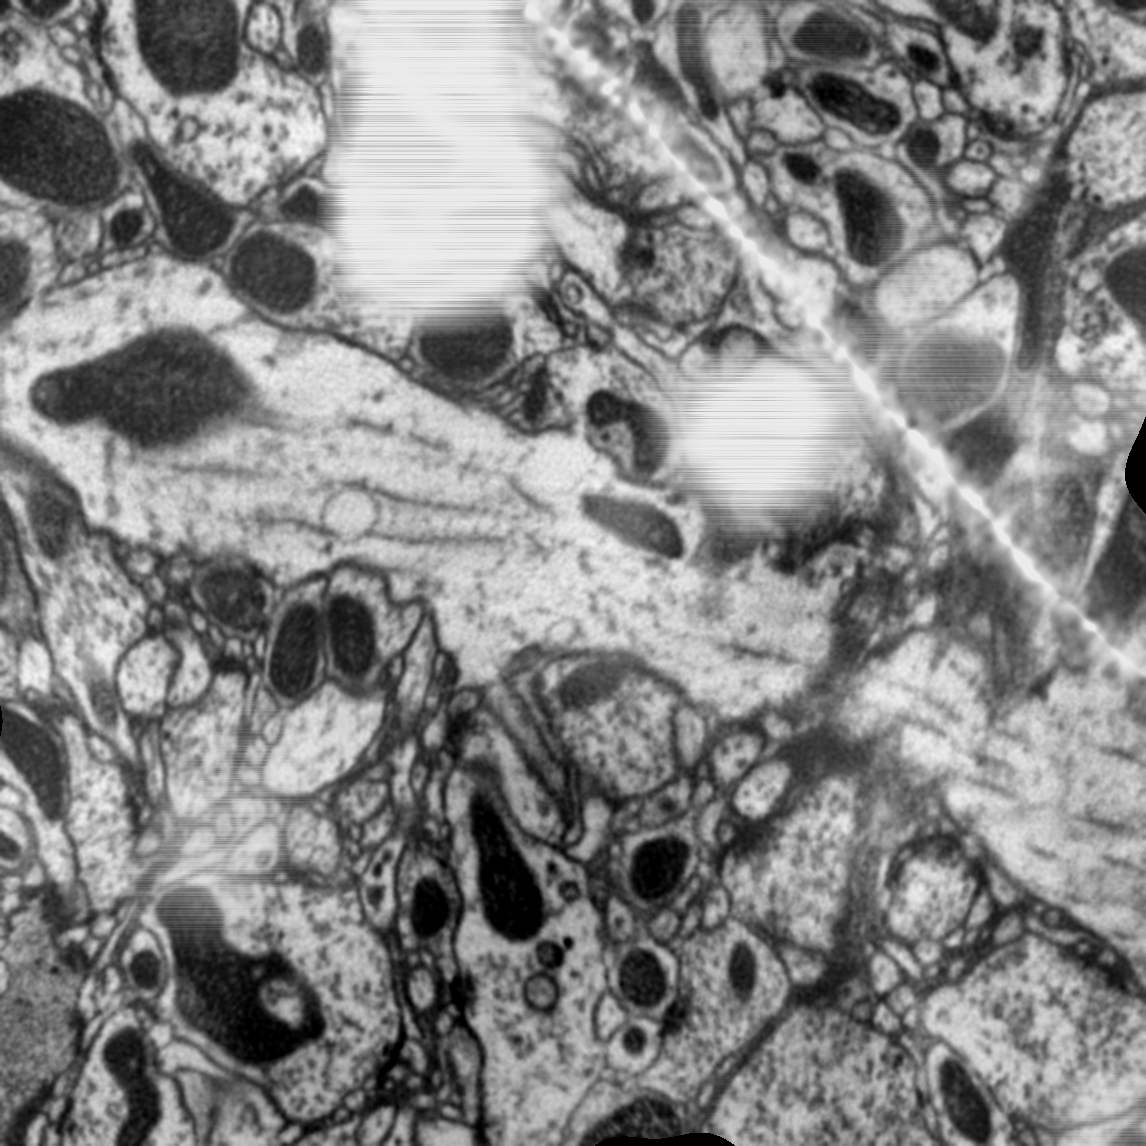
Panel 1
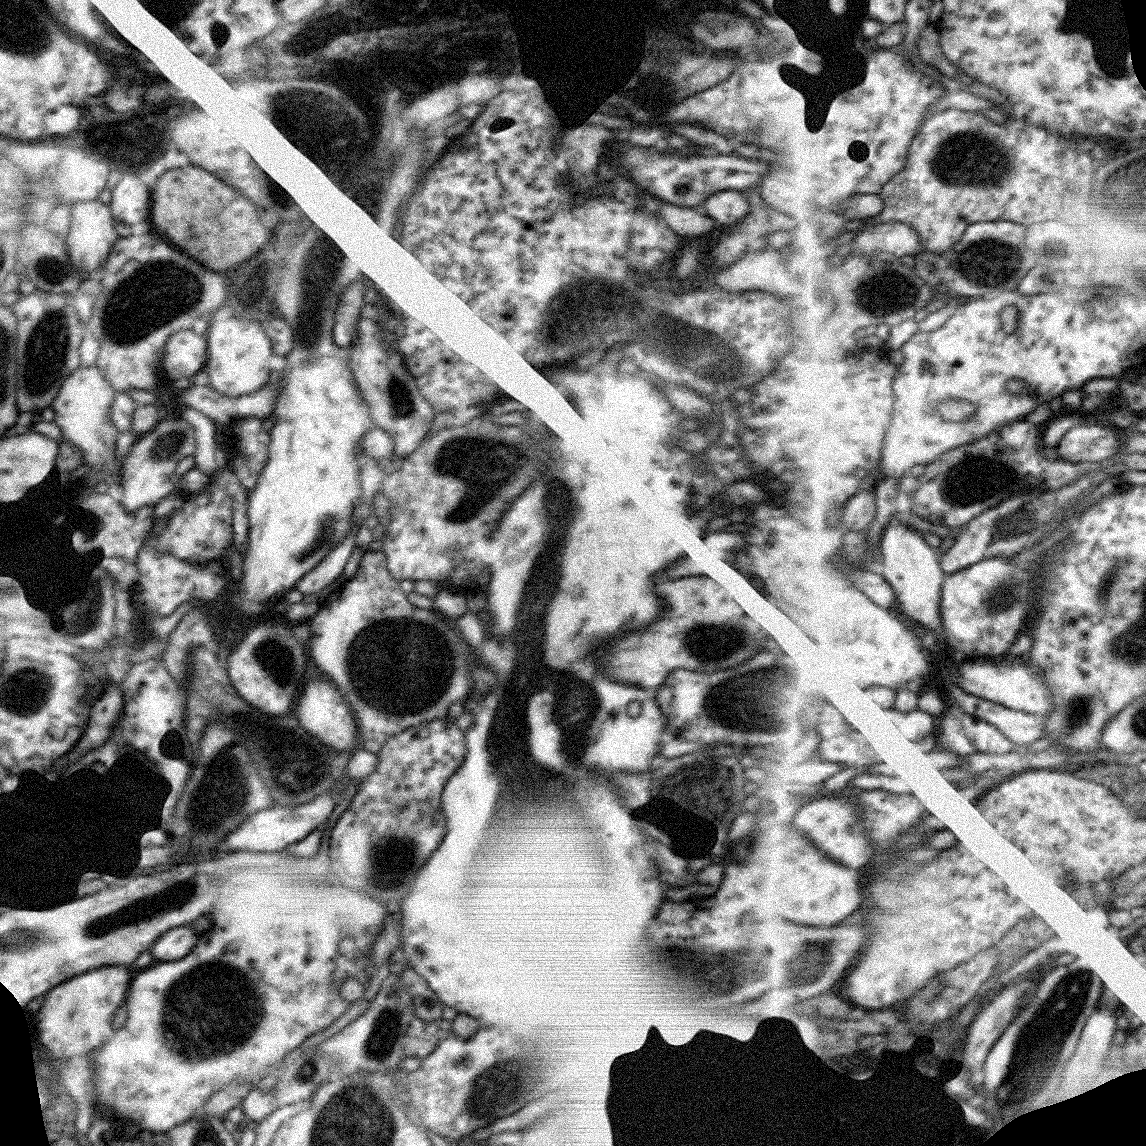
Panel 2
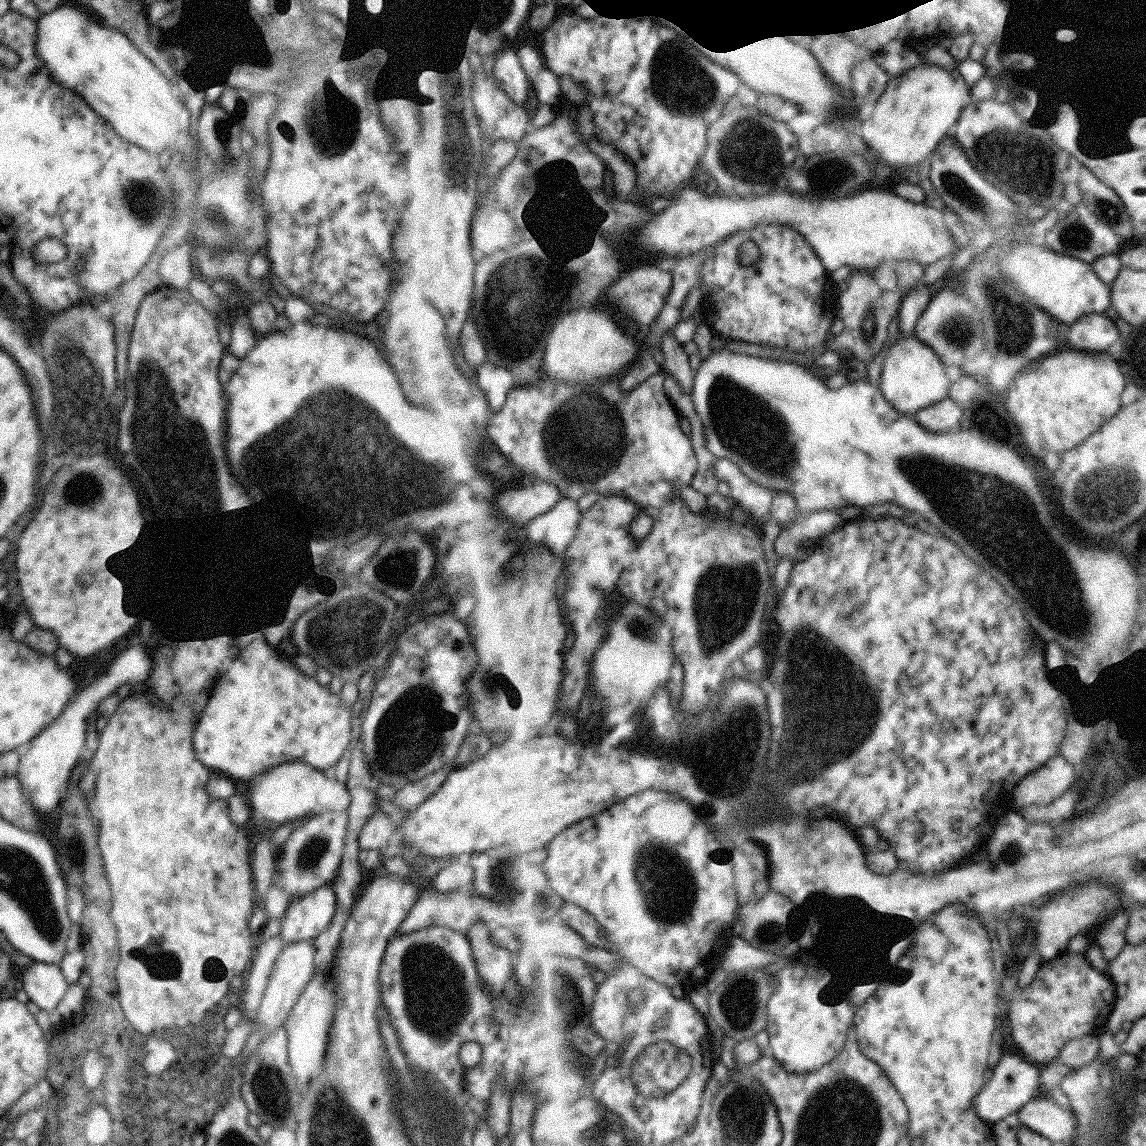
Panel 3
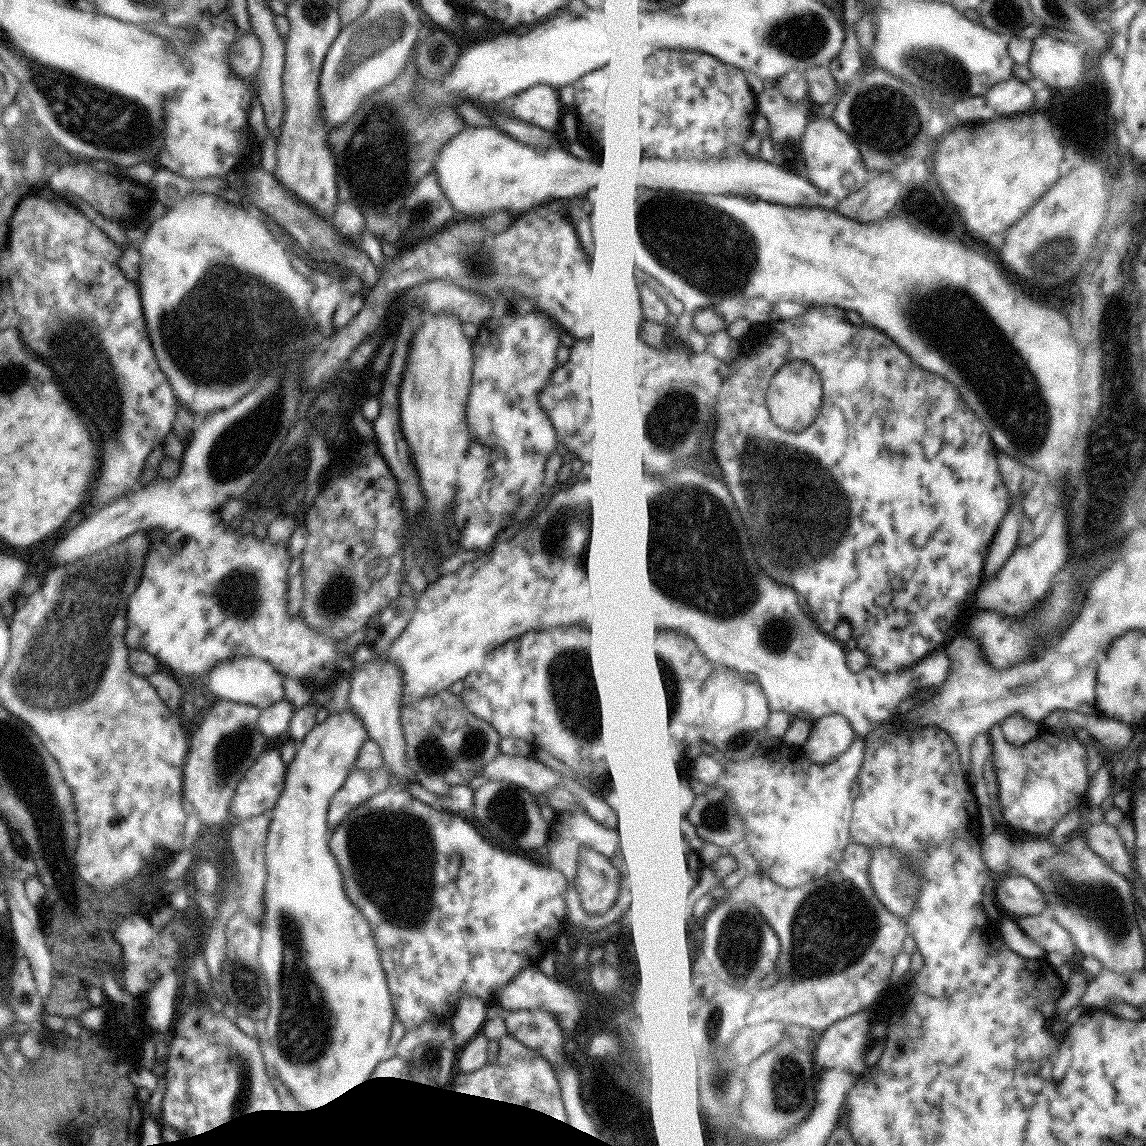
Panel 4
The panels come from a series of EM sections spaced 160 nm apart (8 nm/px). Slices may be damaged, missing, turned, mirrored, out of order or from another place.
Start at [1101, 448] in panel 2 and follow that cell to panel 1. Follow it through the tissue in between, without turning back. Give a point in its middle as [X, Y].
[421, 991]

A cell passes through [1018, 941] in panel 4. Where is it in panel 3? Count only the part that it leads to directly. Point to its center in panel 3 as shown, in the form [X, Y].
[1005, 1137]

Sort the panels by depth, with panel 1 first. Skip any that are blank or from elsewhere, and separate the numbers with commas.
1, 2, 3, 4

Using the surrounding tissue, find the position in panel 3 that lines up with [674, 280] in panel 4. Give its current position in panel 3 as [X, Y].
[742, 473]

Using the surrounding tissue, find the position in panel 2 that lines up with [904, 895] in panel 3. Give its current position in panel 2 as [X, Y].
[743, 167]

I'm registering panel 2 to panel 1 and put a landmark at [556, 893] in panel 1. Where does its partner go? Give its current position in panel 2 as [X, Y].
[927, 362]

